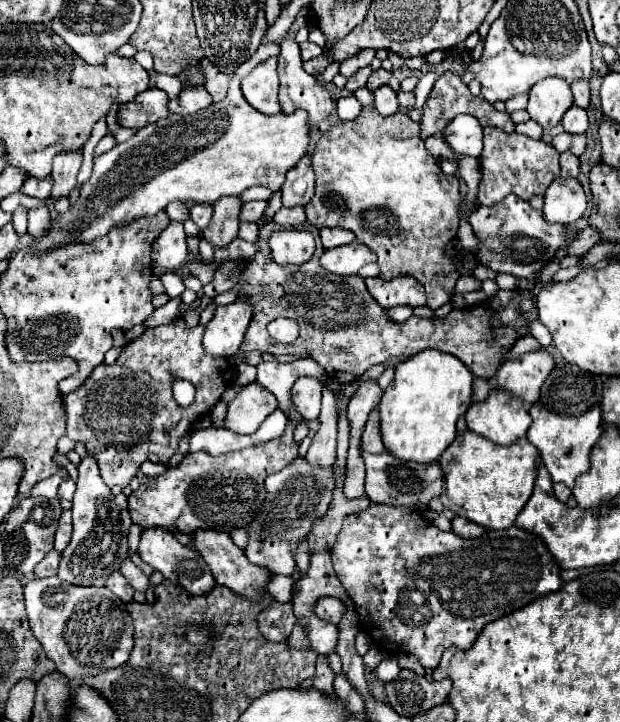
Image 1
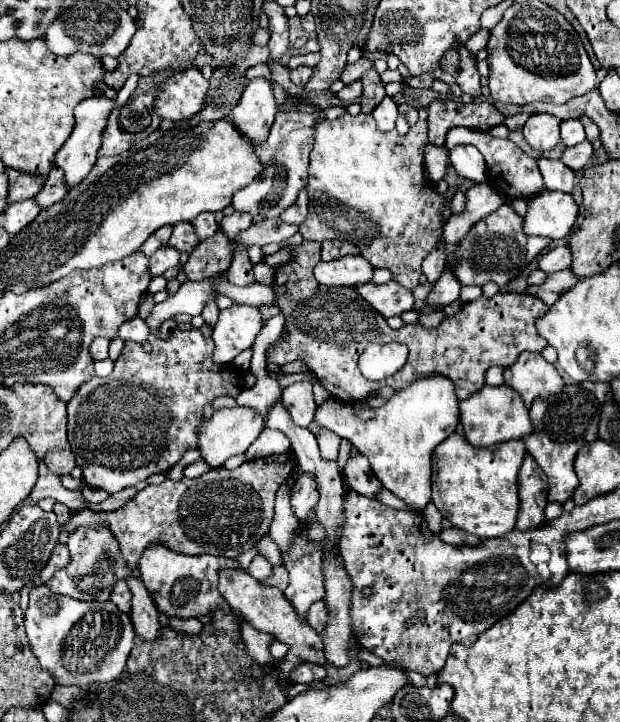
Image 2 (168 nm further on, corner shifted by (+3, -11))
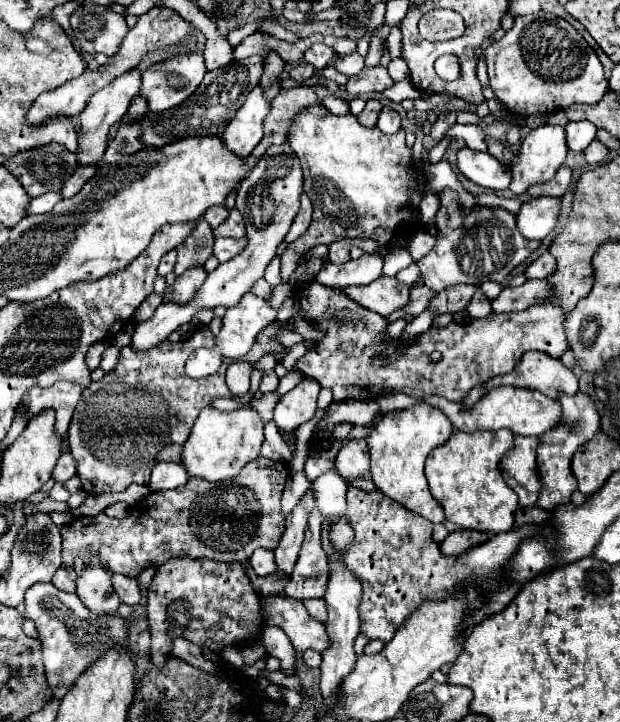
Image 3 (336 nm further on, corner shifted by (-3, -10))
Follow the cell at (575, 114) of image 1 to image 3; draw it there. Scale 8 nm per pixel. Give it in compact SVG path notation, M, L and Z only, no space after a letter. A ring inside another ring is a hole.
M588 120L566 124L566 144L572 152L584 152L596 138L596 126Z

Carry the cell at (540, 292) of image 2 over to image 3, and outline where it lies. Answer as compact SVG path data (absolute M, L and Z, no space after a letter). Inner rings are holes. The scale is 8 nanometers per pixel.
M526 280L518 288L504 288L498 298L492 300L492 312L502 314L502 312L516 312L516 310L526 310L548 296L548 282L546 280Z

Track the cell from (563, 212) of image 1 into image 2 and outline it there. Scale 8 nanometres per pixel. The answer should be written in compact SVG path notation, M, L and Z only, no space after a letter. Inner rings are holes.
M540 191L528 201L528 213L524 217L526 235L538 235L548 239L564 239L578 219L578 205L570 193L562 191Z

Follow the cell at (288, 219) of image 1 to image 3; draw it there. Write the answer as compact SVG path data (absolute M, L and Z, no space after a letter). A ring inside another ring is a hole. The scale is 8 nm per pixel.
M218 238L214 242L214 256L218 258L218 262L228 262L230 258L234 258L236 254L240 254L246 246L246 238Z

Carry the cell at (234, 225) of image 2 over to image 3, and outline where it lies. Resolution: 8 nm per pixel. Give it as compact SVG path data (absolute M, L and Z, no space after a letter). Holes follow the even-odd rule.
M234 208L234 210L230 212L230 216L226 218L226 222L222 222L222 224L214 230L214 236L216 236L216 238L222 238L222 236L242 238L242 236L244 236L244 220L242 220L242 214Z

